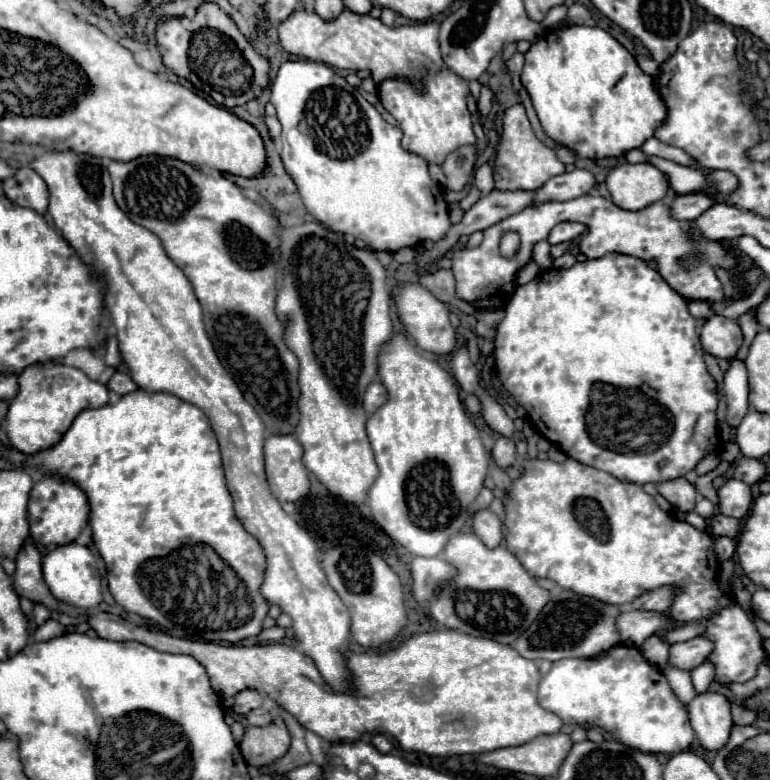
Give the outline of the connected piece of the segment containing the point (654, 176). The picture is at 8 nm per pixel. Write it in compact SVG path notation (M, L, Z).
M621 163L609 171L607 189L617 207L641 211L665 197L669 181L651 163Z

